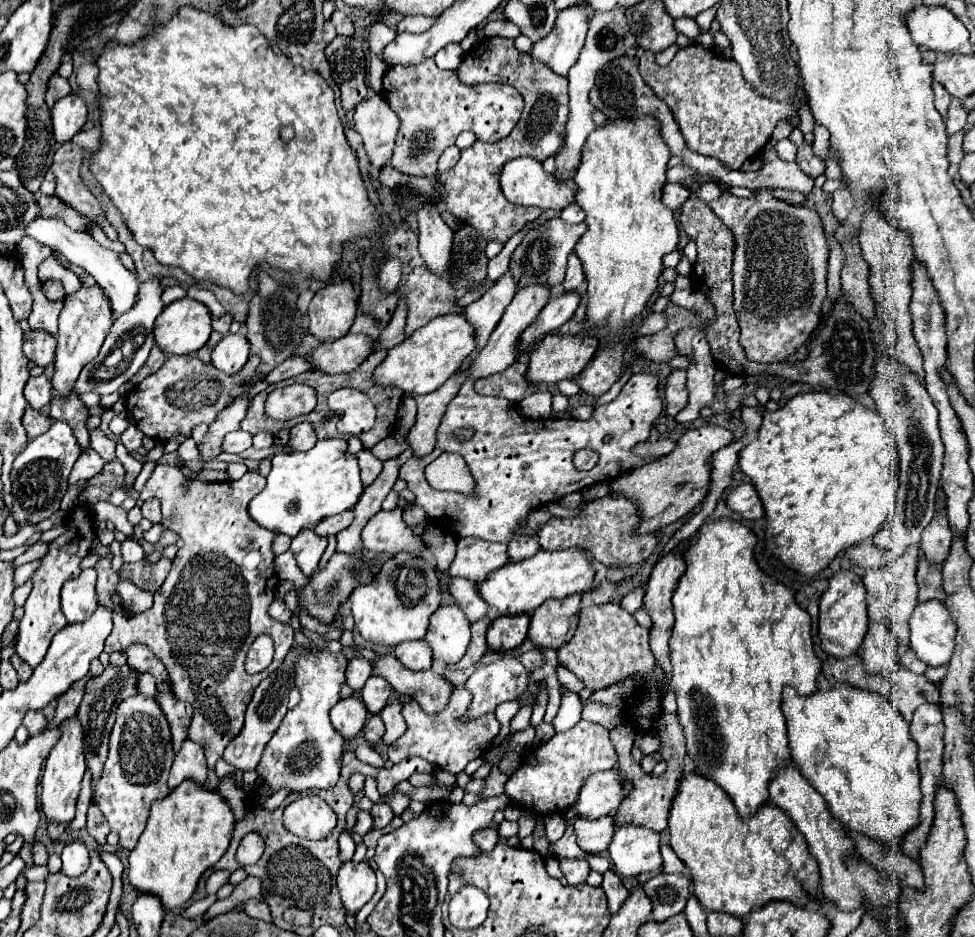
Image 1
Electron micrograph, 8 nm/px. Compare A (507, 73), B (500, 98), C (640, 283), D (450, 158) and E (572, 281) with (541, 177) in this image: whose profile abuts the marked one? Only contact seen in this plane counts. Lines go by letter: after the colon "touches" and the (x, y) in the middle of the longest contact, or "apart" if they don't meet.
A: touches (502, 191)
B: apart
C: touches (576, 189)
D: apart
E: apart

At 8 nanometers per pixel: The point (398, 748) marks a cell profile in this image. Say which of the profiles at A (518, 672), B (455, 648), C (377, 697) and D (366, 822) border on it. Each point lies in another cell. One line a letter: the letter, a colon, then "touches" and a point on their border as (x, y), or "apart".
A: touches (469, 705)
B: apart
C: apart
D: apart

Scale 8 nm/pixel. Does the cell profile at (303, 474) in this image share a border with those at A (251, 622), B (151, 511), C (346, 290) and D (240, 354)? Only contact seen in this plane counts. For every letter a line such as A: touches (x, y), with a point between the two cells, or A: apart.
A: touches (251, 515)
B: apart
C: apart
D: apart

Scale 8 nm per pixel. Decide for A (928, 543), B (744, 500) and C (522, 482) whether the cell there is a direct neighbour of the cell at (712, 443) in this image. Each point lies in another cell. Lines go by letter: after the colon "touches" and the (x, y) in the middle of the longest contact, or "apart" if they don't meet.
A: apart
B: apart
C: touches (635, 468)

